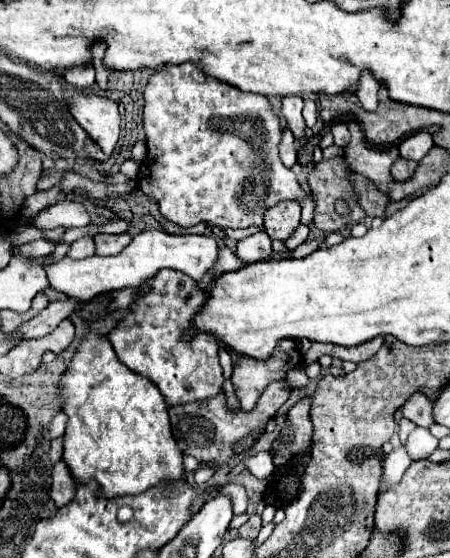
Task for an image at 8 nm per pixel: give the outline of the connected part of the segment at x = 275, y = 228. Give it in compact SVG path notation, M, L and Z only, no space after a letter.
M282 201L270 207L264 215L266 233L272 239L286 241L300 225L300 205L296 201Z

